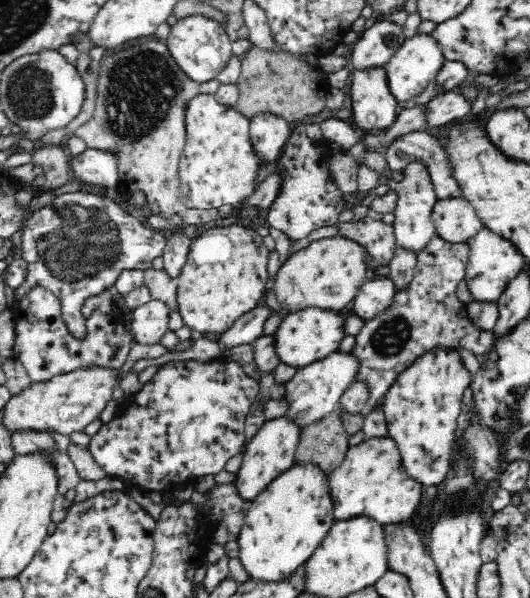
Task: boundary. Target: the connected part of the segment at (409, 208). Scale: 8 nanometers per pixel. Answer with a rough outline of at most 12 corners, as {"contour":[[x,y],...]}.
{"contour":[[422,159],[404,165],[393,233],[418,254],[434,235],[439,196]]}

